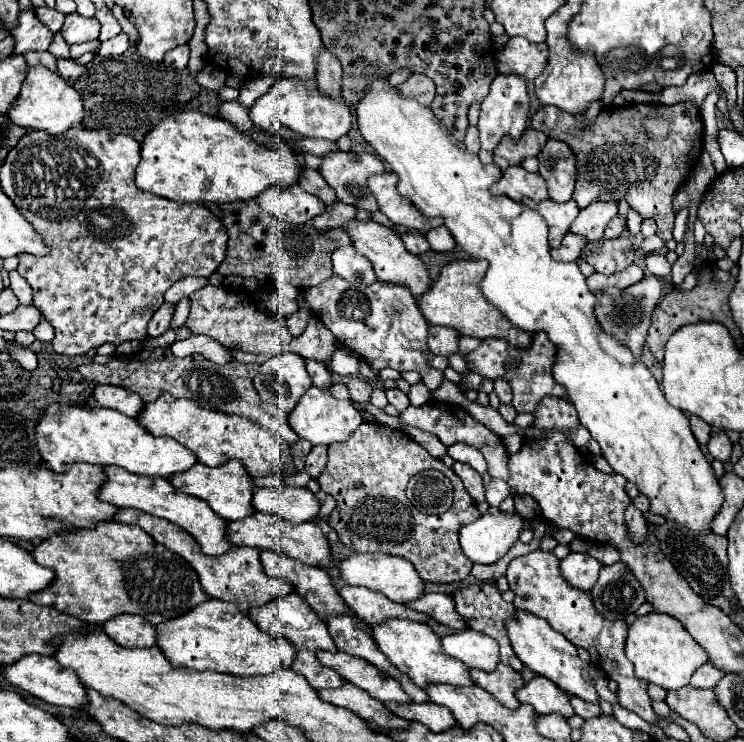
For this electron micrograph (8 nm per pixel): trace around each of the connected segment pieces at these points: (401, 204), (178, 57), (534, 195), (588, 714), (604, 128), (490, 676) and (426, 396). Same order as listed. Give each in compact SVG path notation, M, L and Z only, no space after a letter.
M385 172L369 178L369 188L375 194L381 212L395 224L407 230L417 230L425 234L431 228L443 224L443 218L427 218L413 204L397 192L397 174Z
M181 44L181 46L173 48L171 52L165 54L163 62L165 64L171 64L173 68L187 68L187 62L189 62L189 46L187 44Z
M511 166L503 172L499 182L491 188L493 196L509 196L515 202L521 202L521 198L531 198L535 202L541 202L547 198L545 180L541 180L539 174L531 174L523 170L521 166Z
M573 696L571 698L571 706L573 706L573 710L575 710L575 714L579 714L581 718L595 718L595 716L601 716L601 708L599 708L599 704L591 704L591 702L585 702L585 700L581 700L581 698L577 698L577 696Z
M693 102L675 106L607 106L591 124L585 124L583 114L573 116L555 106L543 106L533 114L531 128L545 132L549 138L563 140L577 154L573 200L579 208L589 206L593 200L619 200L625 196L631 208L643 218L653 218L657 222L657 236L661 240L671 240L675 220L671 198L685 184L701 156L703 120Z
M499 664L497 670L493 672L483 672L483 670L471 670L471 676L477 686L493 694L503 706L507 708L519 708L519 700L515 698L517 688L523 686L523 678L519 672L513 668Z
M417 382L411 386L409 390L409 400L413 406L421 406L421 404L427 404L431 400L431 392L425 388L423 382Z

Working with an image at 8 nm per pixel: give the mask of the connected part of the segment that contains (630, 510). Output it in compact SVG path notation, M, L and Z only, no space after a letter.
M629 504L627 510L625 510L625 526L627 526L627 532L629 532L629 540L633 544L643 544L645 538L649 536L645 518L633 504Z

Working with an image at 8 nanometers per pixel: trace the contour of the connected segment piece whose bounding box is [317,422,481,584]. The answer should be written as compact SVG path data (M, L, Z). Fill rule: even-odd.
M363 422L349 440L329 446L327 466L317 482L323 492L337 500L337 508L329 516L329 526L345 546L363 554L385 552L403 556L415 566L423 582L461 582L469 576L473 562L459 546L459 528L477 520L481 514L459 476L441 460L429 456L429 452L405 432L377 422ZM427 468L441 470L455 490L453 506L439 516L421 514L405 496L409 478Z

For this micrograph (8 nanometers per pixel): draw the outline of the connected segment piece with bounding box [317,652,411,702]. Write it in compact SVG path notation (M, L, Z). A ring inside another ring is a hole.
M317 652L317 658L323 666L339 672L347 682L369 692L381 702L411 702L399 680L387 676L377 666L369 664L363 658L355 658L345 652Z

